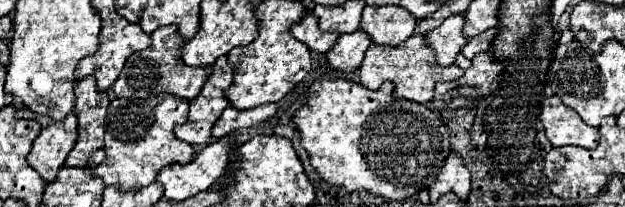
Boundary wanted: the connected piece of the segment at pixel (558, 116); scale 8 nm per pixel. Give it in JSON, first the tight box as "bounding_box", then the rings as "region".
{"bounding_box":[541,96,599,148],"region":[[[551,96],[541,106],[541,124],[553,146],[581,146],[595,148],[599,144],[599,130],[587,126],[577,112],[567,108],[559,96]]]}

